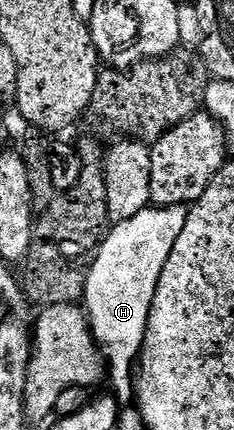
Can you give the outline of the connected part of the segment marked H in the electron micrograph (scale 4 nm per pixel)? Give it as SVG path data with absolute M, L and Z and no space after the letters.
M184 205L148 207L126 222L114 224L86 274L83 309L94 340L105 348L107 377L113 380L112 392L118 402L125 403L129 396L134 396L135 362L145 344L149 312L153 309L163 267L169 261L175 239L183 232L188 214L189 209Z

